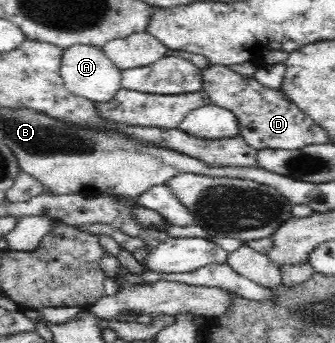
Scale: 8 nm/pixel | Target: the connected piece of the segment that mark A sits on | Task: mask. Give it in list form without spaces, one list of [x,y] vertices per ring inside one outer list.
[[[78,44],[63,50],[60,77],[66,89],[80,97],[104,103],[114,99],[114,95],[122,89],[122,70],[103,52],[101,48]]]

